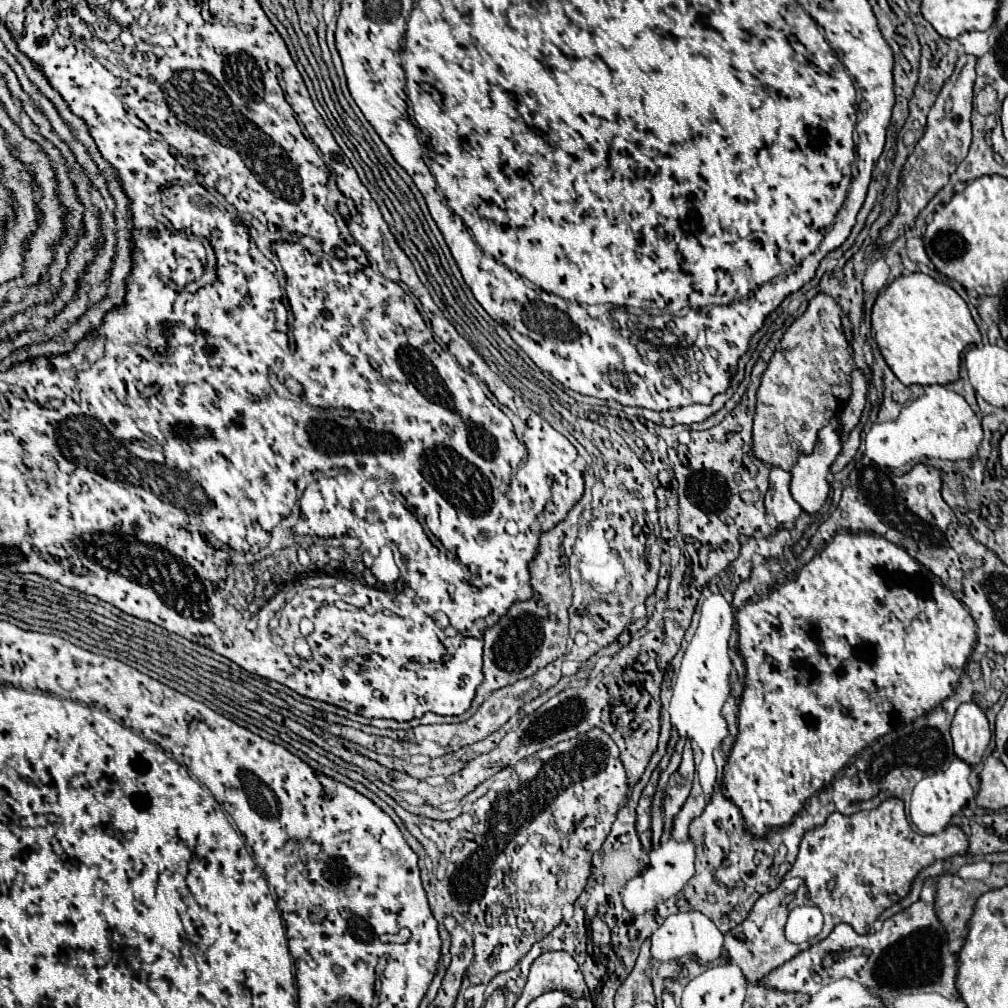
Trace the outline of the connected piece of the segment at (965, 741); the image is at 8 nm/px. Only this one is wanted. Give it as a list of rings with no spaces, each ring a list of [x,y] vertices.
[[[960,704],[952,720],[954,754],[966,764],[978,764],[990,744],[990,728],[986,714],[976,704]]]

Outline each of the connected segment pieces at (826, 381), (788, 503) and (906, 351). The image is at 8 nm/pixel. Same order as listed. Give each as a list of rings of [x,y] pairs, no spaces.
[[[818,294],[808,302],[806,312],[792,322],[792,326],[784,332],[780,344],[776,346],[774,356],[768,362],[768,368],[762,376],[760,388],[756,392],[756,414],[754,414],[754,456],[768,464],[768,466],[780,466],[792,470],[796,464],[796,456],[804,456],[812,452],[816,444],[816,436],[828,420],[832,420],[832,410],[824,406],[824,394],[832,394],[838,400],[838,408],[848,402],[848,396],[852,394],[852,352],[848,352],[848,336],[844,336],[842,328],[842,310],[836,304],[834,298],[828,294]]]
[[[780,468],[770,470],[770,488],[764,506],[766,514],[776,518],[776,530],[794,530],[794,522],[802,510],[790,496],[790,472]]]
[[[914,272],[908,276],[896,278],[890,286],[886,286],[874,306],[872,306],[872,332],[874,340],[880,348],[880,354],[884,356],[888,368],[894,372],[894,376],[910,386],[910,384],[950,384],[958,378],[960,370],[960,354],[968,344],[980,342],[978,326],[972,320],[972,314],[968,310],[968,304],[946,284],[936,282],[934,278]]]

